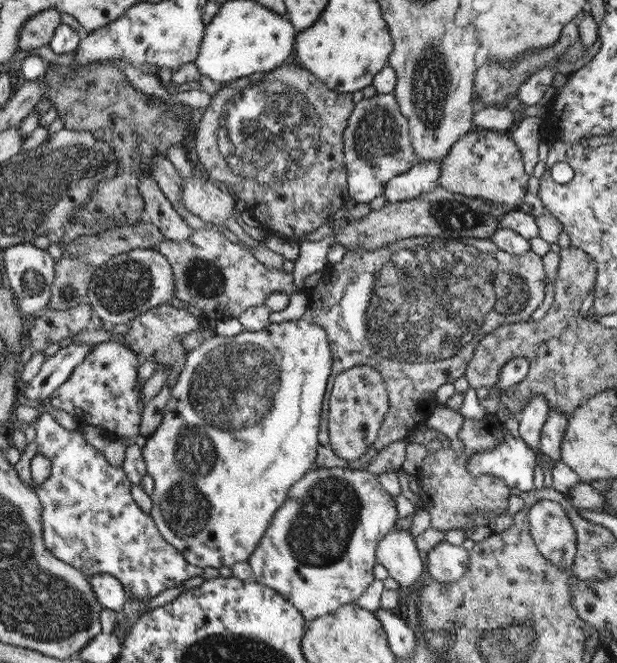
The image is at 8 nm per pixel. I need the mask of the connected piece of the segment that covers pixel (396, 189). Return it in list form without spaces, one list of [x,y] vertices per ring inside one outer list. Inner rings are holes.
[[[434,160],[414,163],[407,173],[388,181],[381,196],[386,198],[388,203],[394,203],[412,200],[432,191],[439,184],[440,171],[442,171],[440,165],[442,162],[434,162]]]

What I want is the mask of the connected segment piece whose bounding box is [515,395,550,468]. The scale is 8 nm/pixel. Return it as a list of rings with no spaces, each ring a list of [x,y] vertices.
[[[534,395],[530,397],[530,403],[522,411],[515,413],[519,422],[519,433],[523,441],[540,456],[541,466],[543,468],[544,452],[540,448],[540,431],[546,423],[548,413],[550,412],[550,403],[544,395]]]

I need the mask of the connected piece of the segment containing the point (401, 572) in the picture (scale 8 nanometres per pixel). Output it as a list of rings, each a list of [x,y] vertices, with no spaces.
[[[396,524],[378,541],[376,561],[388,570],[388,577],[400,583],[400,587],[412,586],[422,574],[422,558],[415,537],[410,529],[400,529]]]

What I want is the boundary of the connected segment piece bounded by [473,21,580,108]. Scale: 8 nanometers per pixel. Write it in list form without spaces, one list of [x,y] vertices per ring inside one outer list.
[[[570,21],[564,25],[560,38],[556,41],[554,46],[548,46],[548,48],[540,48],[540,50],[534,50],[534,52],[526,52],[524,56],[520,56],[512,66],[504,68],[504,66],[498,66],[494,62],[485,62],[476,72],[474,80],[474,90],[478,93],[480,100],[486,105],[499,106],[502,108],[512,107],[517,104],[516,93],[518,93],[518,87],[530,77],[528,71],[531,69],[542,68],[546,66],[546,62],[562,56],[568,52],[570,46],[580,45],[579,26],[576,22]]]

